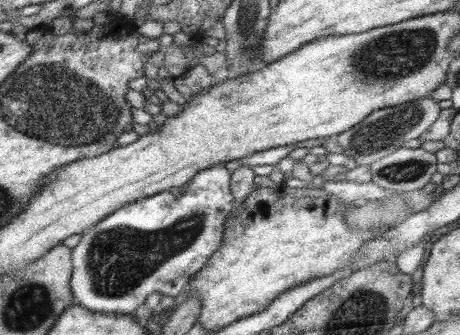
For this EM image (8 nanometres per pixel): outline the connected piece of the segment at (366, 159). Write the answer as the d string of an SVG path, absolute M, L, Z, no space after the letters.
M429 94L406 103L381 108L371 112L355 126L341 131L333 139L336 139L342 153L347 158L351 158L356 166L370 166L375 160L399 148L406 140L419 138L438 117L440 109L437 102Z

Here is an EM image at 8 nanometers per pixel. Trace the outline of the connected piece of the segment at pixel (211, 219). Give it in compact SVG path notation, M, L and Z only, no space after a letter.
M214 164L196 172L183 188L170 188L127 203L84 231L79 243L70 249L72 272L69 289L74 304L91 312L133 314L135 308L141 306L145 297L153 292L177 296L189 277L197 273L210 255L221 247L223 224L233 210L230 176L231 171L223 164Z

